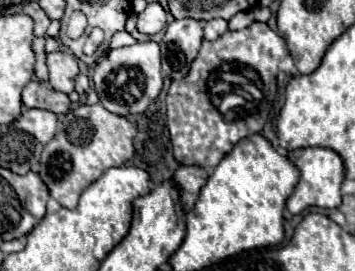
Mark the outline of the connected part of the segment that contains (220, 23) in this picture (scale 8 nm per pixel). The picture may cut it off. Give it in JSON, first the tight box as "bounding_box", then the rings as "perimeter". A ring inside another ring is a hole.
{"bounding_box":[202,19,228,41],"perimeter":[[[224,19],[204,21],[204,23],[202,23],[202,27],[204,27],[204,39],[214,41],[214,39],[218,39],[222,33],[226,33],[226,31],[228,31],[228,21],[224,21]]]}

